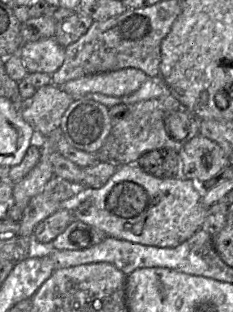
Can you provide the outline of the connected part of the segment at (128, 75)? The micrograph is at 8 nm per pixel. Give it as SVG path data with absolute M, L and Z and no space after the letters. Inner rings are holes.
M126 68L117 71L83 76L59 86L74 99L89 93L122 97L137 91L148 76L139 69Z

